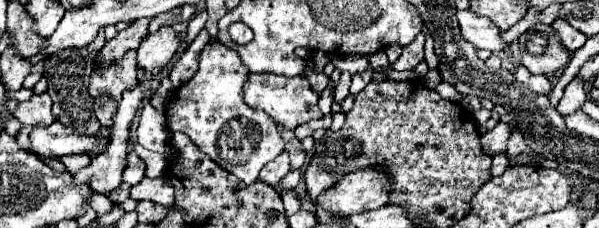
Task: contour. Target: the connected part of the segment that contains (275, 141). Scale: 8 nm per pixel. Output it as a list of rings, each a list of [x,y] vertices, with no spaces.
[[[220,42],[206,44],[200,52],[200,68],[192,80],[172,92],[166,118],[172,132],[184,132],[224,170],[238,176],[244,184],[258,180],[260,170],[274,160],[284,142],[276,122],[264,110],[252,110],[242,100],[242,84],[246,82],[248,68],[240,62],[238,54]]]

